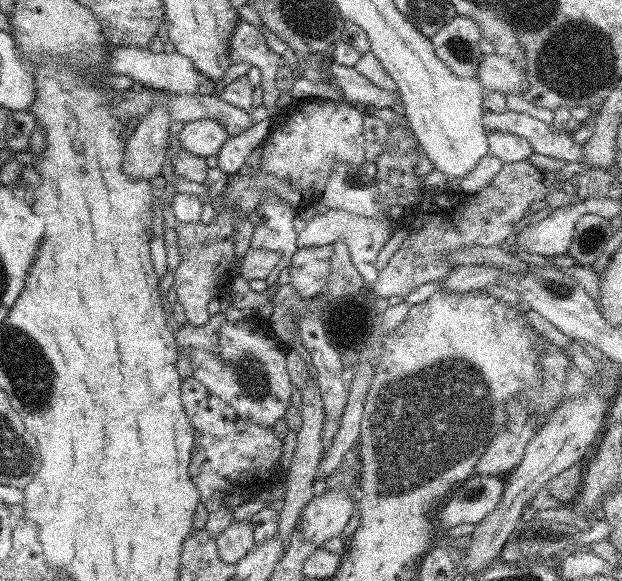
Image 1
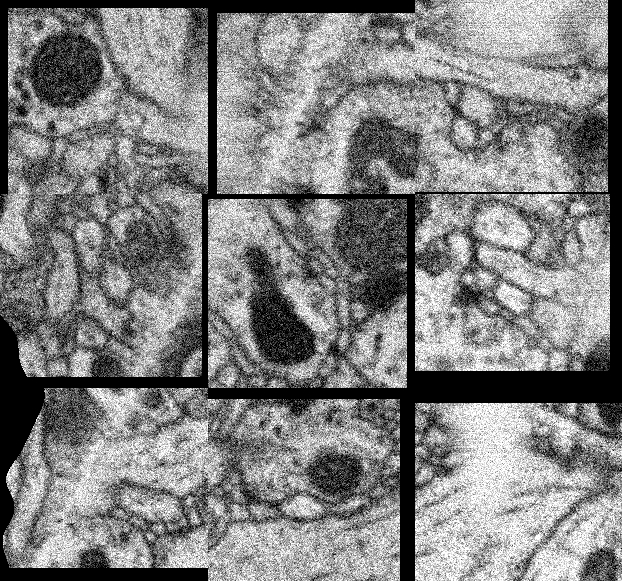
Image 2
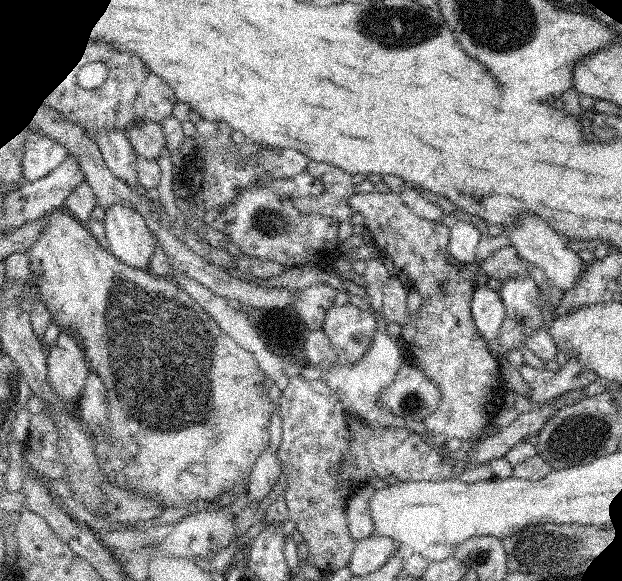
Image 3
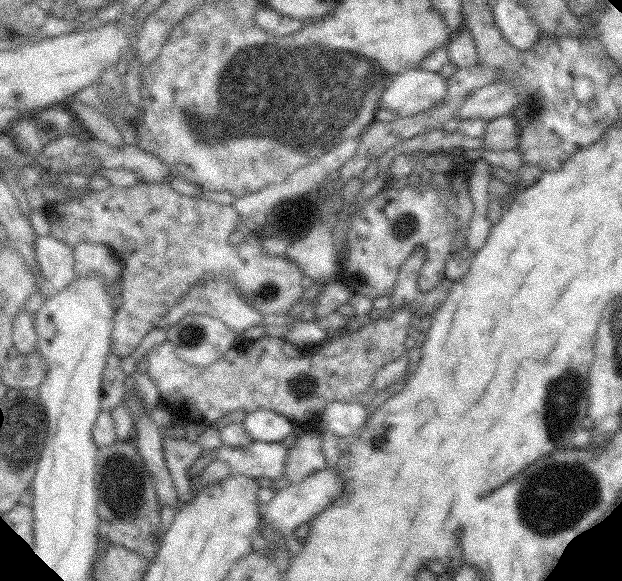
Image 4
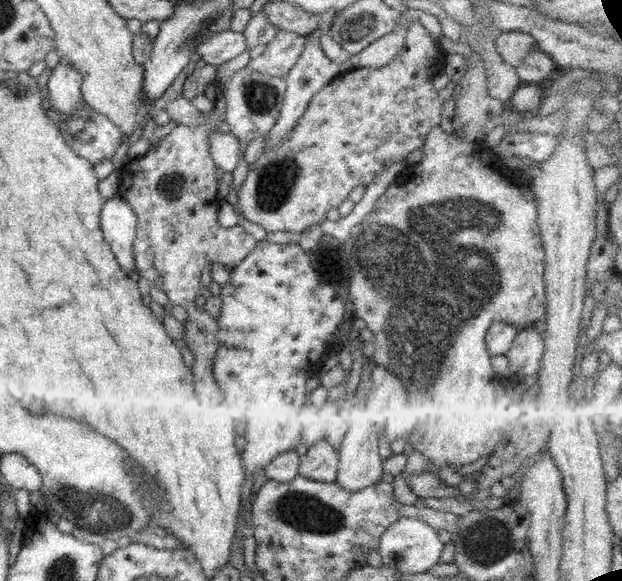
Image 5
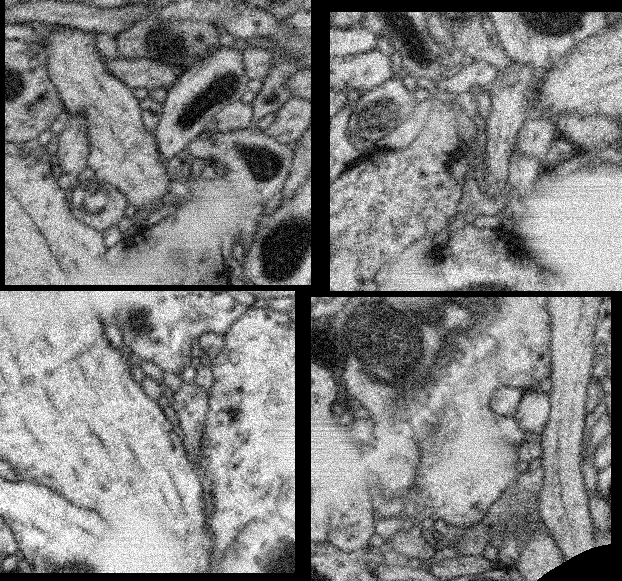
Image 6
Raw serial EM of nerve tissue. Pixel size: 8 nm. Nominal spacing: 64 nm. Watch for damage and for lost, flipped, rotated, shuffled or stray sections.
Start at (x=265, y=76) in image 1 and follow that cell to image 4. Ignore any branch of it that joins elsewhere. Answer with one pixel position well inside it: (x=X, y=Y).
(x=180, y=454)

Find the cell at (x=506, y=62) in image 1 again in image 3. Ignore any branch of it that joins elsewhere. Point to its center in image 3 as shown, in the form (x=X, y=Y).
(x=446, y=572)

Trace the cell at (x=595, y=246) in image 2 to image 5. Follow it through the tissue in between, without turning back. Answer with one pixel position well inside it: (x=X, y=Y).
(x=425, y=484)

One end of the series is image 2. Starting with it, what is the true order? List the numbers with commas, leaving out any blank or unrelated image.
2, 6, 5, 4, 3, 1

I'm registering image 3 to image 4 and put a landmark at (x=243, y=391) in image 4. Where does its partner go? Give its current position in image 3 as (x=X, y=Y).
(x=461, y=341)

